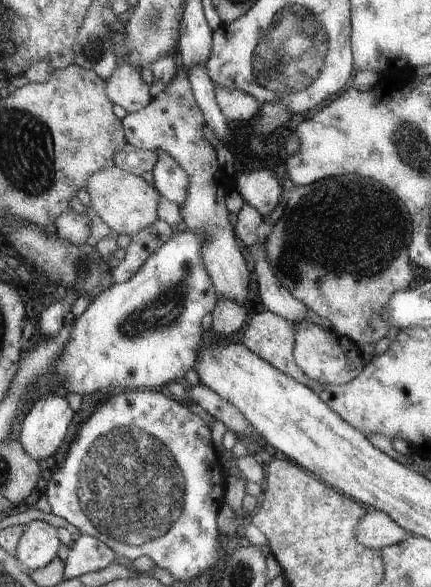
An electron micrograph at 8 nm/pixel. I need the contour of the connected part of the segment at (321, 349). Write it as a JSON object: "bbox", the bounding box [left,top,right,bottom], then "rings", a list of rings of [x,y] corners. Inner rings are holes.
{"bbox":[292,322,362,385],"rings":[[[292,322],[296,332],[295,361],[300,370],[308,375],[311,380],[322,384],[343,385],[352,382],[362,372],[362,360],[358,354],[356,344],[351,338],[338,333],[332,326],[324,322]]]}

